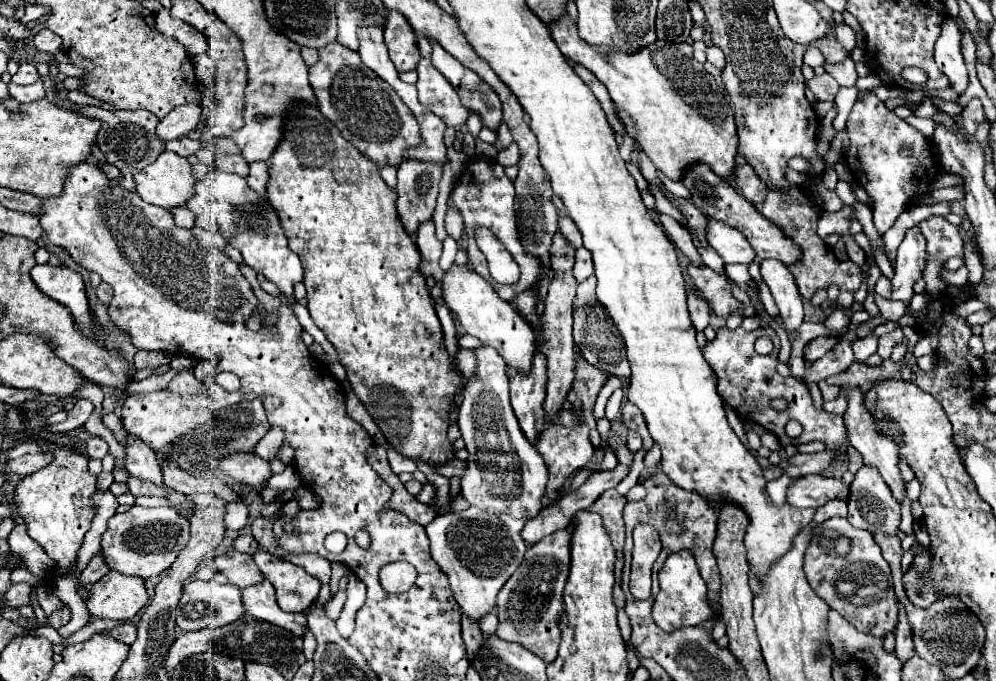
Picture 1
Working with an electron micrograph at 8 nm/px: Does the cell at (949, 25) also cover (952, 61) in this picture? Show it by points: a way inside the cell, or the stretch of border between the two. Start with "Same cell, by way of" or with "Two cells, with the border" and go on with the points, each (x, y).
Same cell, by way of (944, 57)

